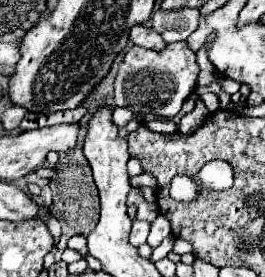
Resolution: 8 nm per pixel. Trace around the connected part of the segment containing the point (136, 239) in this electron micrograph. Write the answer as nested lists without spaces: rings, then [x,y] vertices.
[[[134,220],[134,224],[132,224],[132,232],[130,232],[130,244],[132,244],[132,246],[140,246],[140,244],[144,244],[146,238],[148,238],[148,232],[150,232],[150,224],[148,224],[148,222]]]

